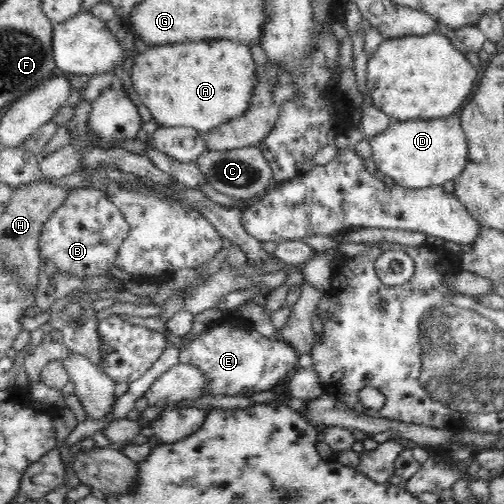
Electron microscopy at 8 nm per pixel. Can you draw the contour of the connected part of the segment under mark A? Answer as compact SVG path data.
M216 38L147 47L134 55L130 79L141 102L150 109L159 127L189 127L207 134L220 124L242 117L252 101L257 70L251 48L234 40Z

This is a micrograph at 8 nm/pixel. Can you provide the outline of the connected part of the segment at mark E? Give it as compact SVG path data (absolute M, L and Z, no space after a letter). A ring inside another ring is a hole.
M230 314L222 318L218 326L182 345L179 362L196 366L204 375L206 396L236 396L274 390L298 364L299 355L288 343L269 340L256 330L246 328L236 314Z

